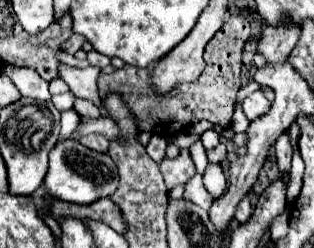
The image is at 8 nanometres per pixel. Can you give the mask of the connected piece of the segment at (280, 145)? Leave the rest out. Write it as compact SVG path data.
M289 130L283 132L283 134L277 138L277 142L273 144L273 148L275 148L275 158L277 158L277 164L279 164L279 170L285 172L287 168L291 168L291 152L293 152L293 148L291 148Z

